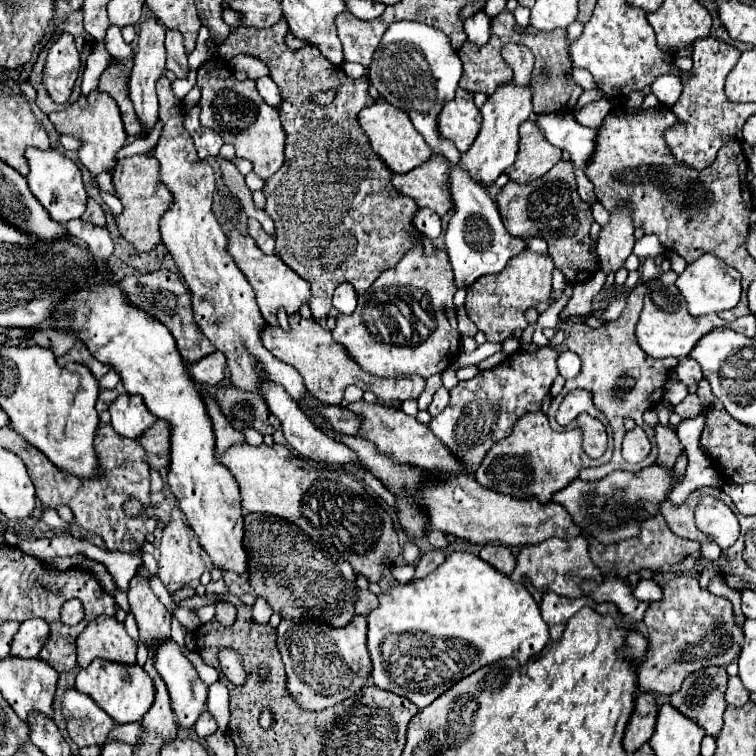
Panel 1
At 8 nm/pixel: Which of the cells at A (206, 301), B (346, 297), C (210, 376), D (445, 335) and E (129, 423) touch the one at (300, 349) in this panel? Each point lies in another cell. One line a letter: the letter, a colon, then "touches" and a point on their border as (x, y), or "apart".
A: touches (280, 359)
B: apart
C: apart
D: touches (368, 371)
E: apart

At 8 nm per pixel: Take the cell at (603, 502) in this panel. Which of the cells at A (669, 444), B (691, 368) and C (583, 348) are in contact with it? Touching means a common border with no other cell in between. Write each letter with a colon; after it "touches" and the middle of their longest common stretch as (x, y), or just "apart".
A: touches (663, 466)
B: apart
C: touches (615, 470)

